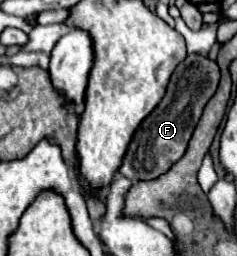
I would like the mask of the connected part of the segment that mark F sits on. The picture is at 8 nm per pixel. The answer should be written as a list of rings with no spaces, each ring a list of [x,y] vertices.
[[[190,53],[174,71],[166,95],[154,107],[154,111],[136,129],[128,151],[122,159],[120,173],[132,181],[148,181],[166,173],[186,151],[188,139],[202,115],[204,105],[214,95],[220,81],[220,69],[210,57]]]

